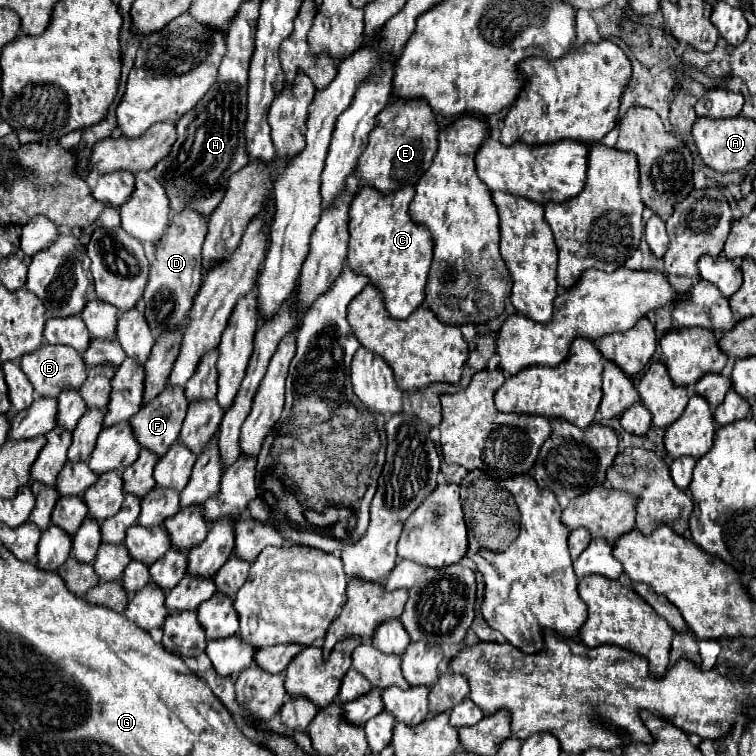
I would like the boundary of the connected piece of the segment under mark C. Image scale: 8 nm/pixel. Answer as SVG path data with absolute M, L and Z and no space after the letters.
M364 184L358 194L352 200L350 206L350 242L348 242L348 258L346 264L364 276L370 278L370 282L384 294L386 310L392 318L406 318L412 314L422 302L424 302L424 286L432 262L432 236L428 228L414 222L408 214L408 204L414 196L414 188L400 188L390 194L382 194L372 184Z

